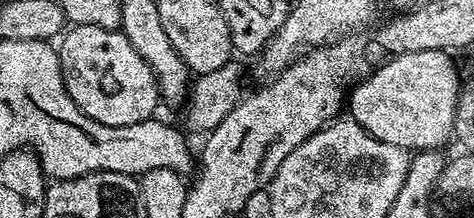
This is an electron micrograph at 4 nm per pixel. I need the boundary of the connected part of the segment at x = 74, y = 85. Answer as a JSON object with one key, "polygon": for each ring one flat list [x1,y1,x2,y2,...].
{"polygon":[[77,24,63,33,60,42,58,51,66,90,94,122,117,128,140,124,157,115,156,104,161,103,161,98,154,74,150,66,146,66,142,54,130,46,123,32]]}

